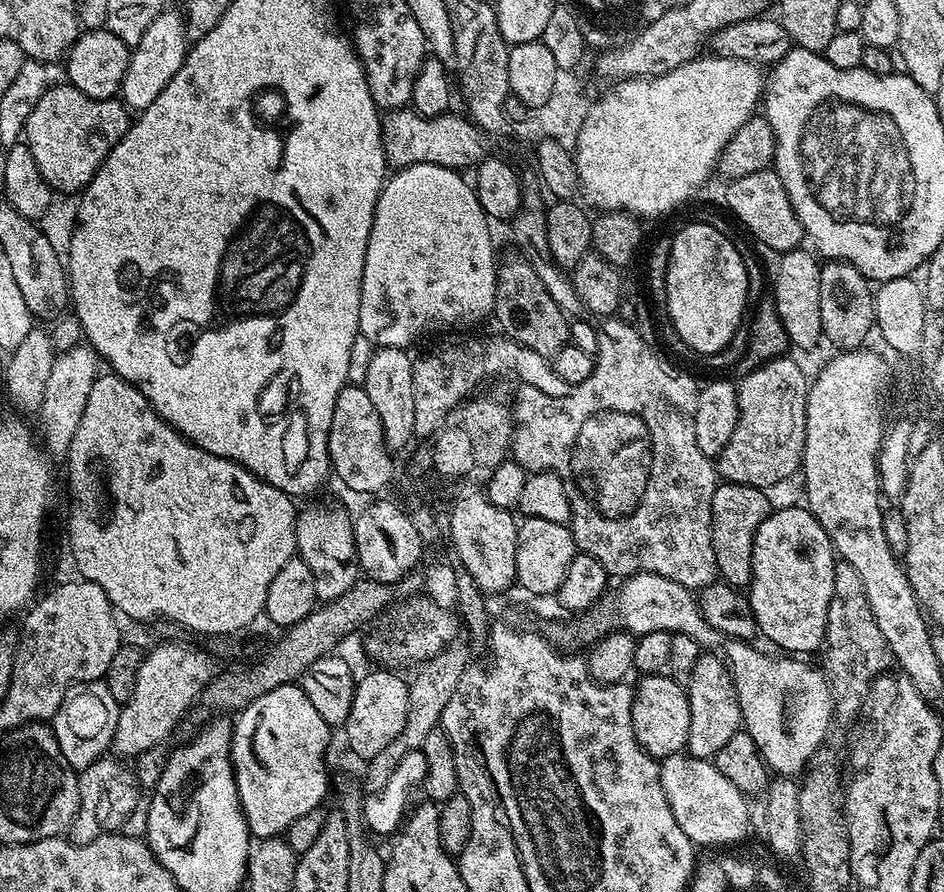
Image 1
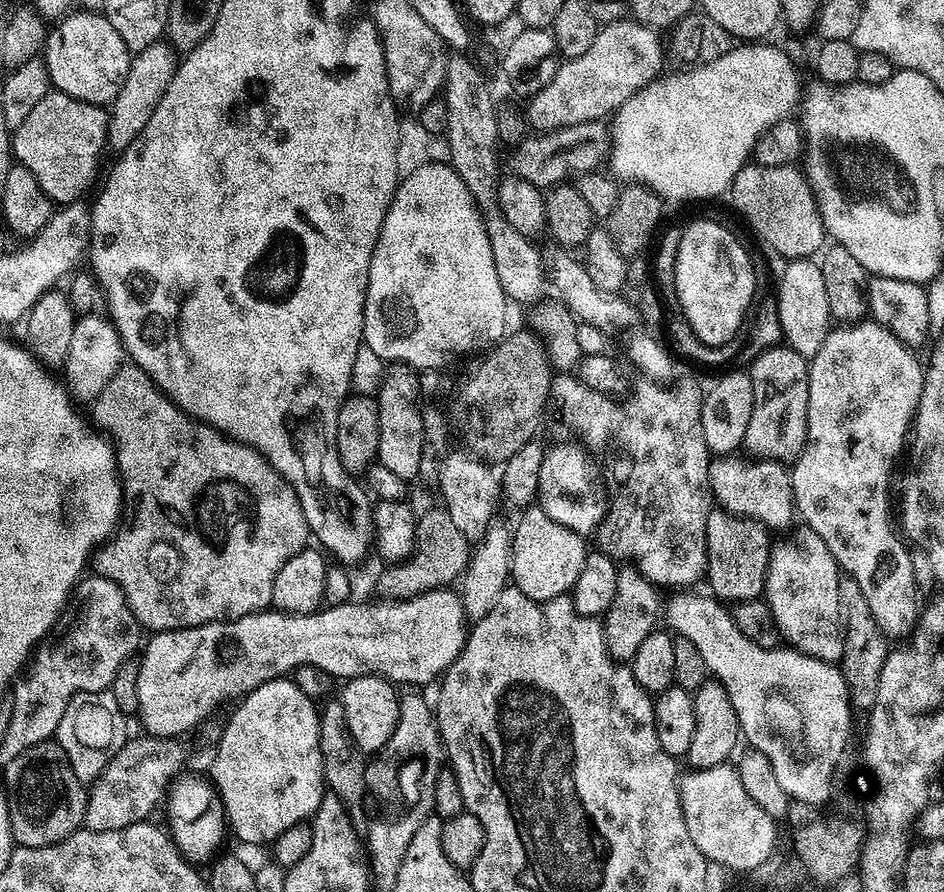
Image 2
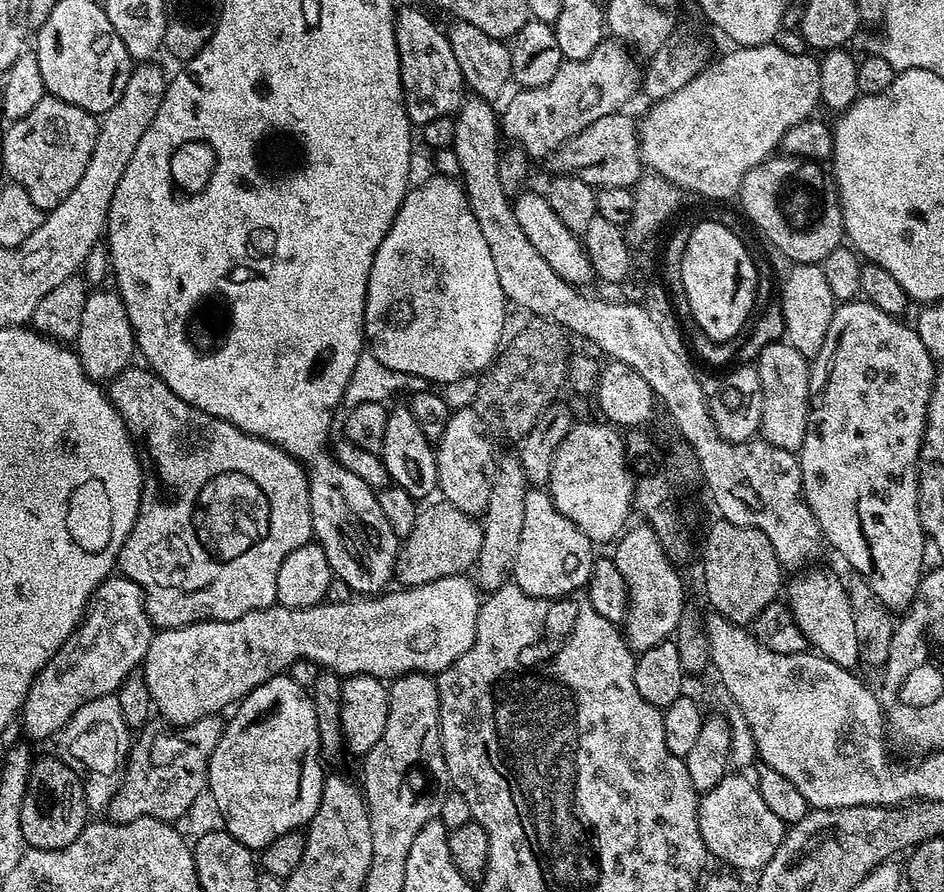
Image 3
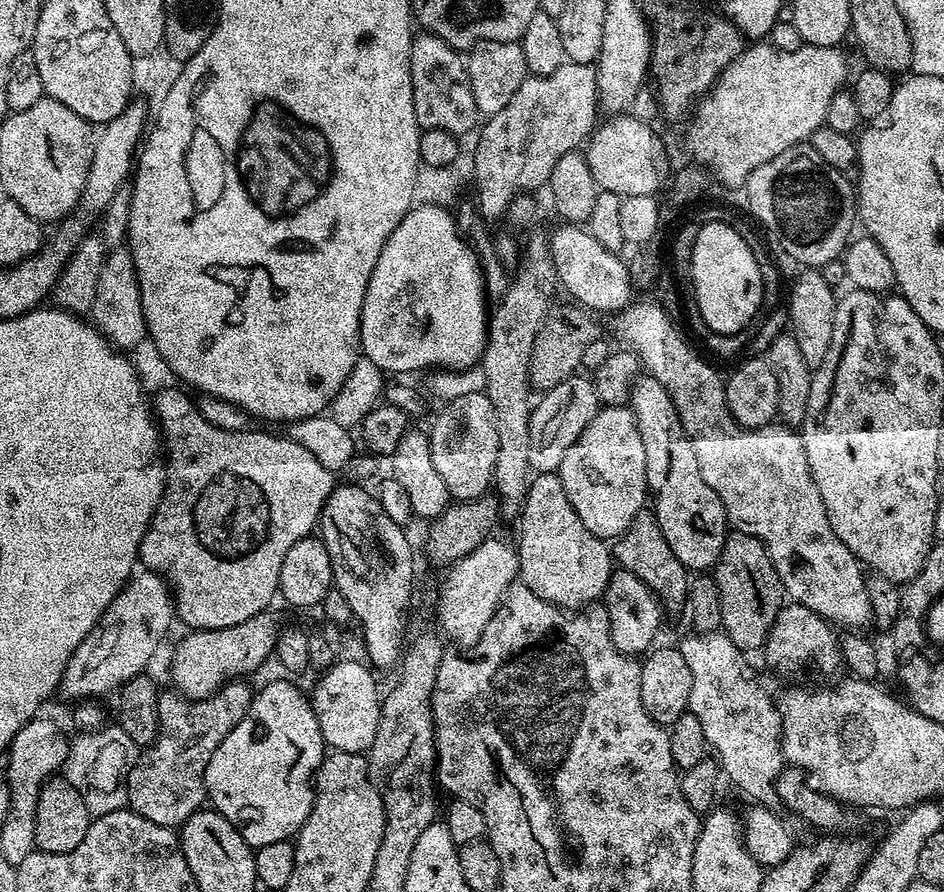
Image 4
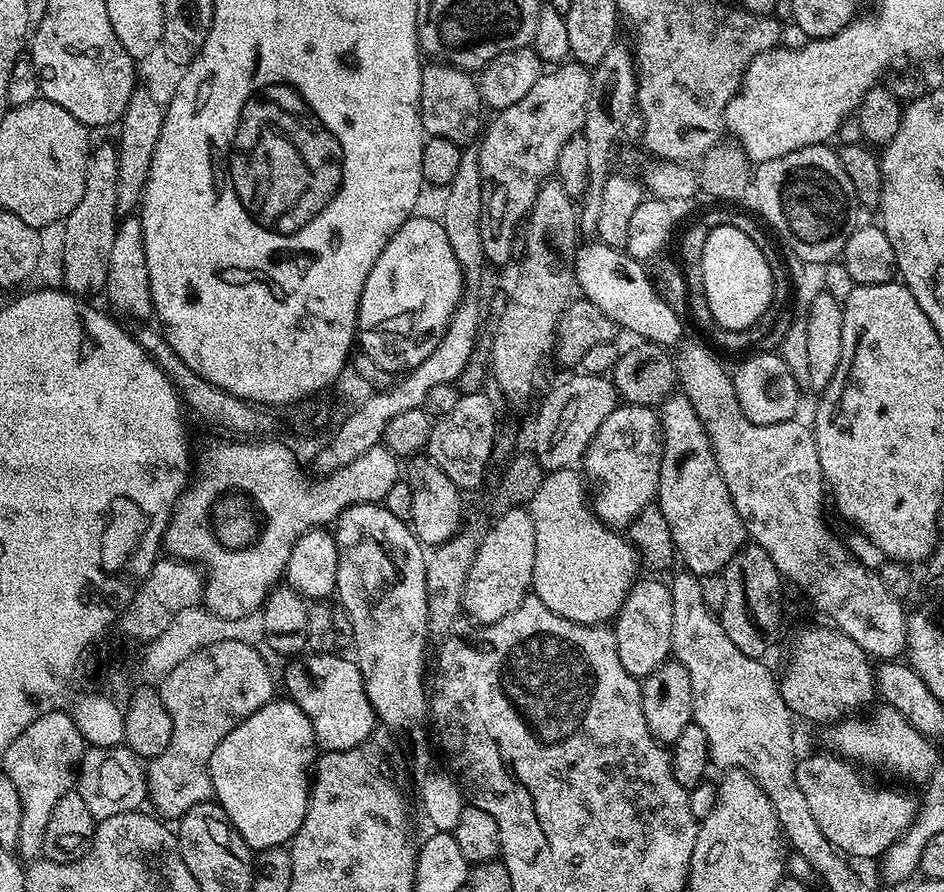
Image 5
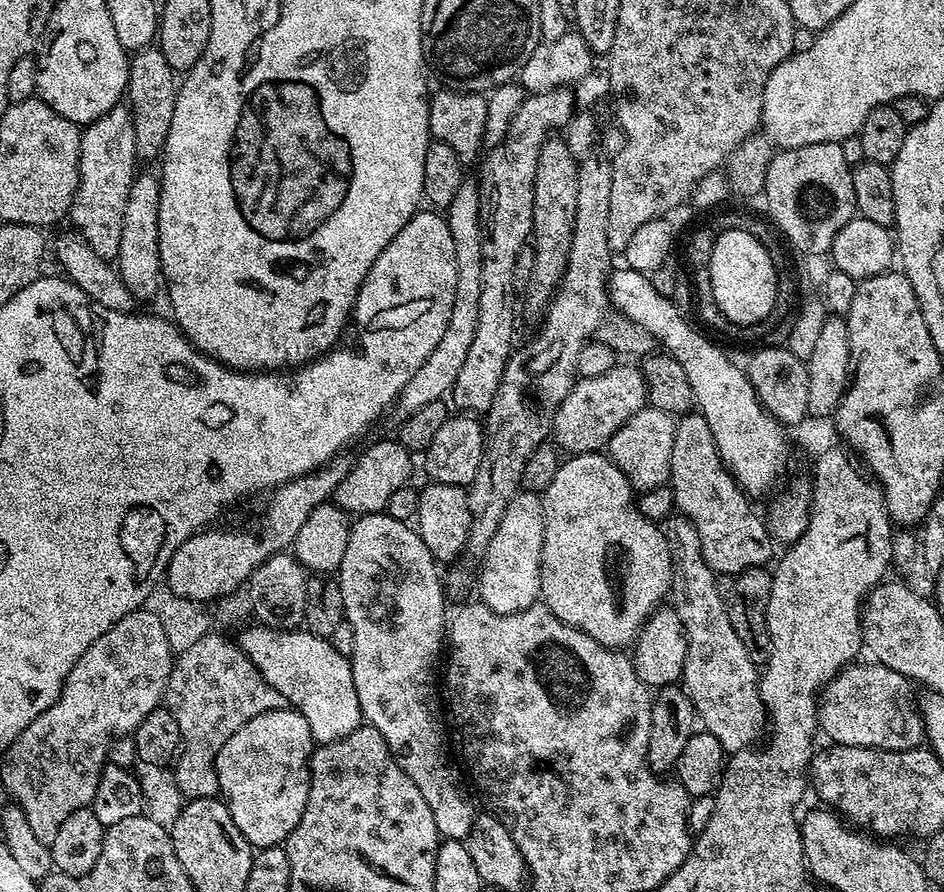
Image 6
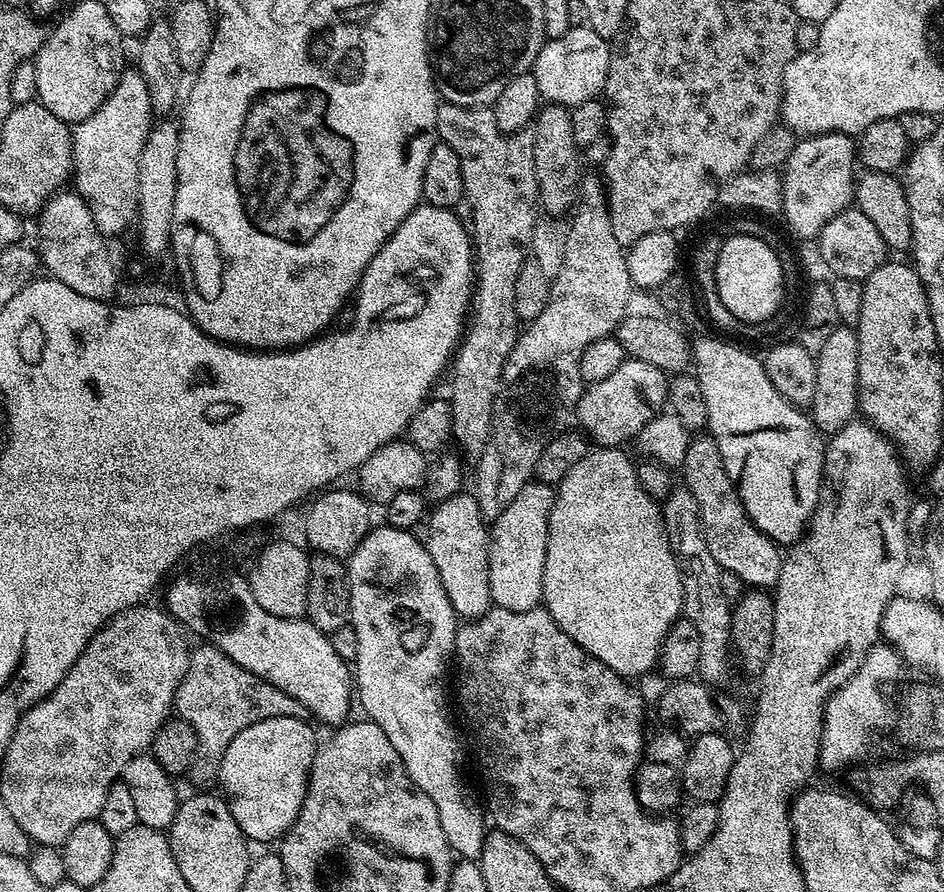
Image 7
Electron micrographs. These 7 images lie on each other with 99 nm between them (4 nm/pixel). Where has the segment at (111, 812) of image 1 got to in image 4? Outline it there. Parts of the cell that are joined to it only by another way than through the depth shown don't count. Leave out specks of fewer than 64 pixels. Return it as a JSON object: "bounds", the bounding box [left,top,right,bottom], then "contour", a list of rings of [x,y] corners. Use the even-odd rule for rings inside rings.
{"bounds":[127,679,254,830],"contour":[[[243,679],[234,680],[231,684],[219,688],[213,696],[201,700],[188,700],[187,697],[181,696],[175,691],[167,691],[161,691],[158,698],[160,735],[156,737],[156,743],[147,745],[137,755],[136,764],[128,774],[127,807],[158,826],[176,830],[183,826],[195,812],[199,812],[205,807],[206,766],[210,762],[214,750],[218,750],[218,746],[226,738],[226,734],[230,734],[230,730],[234,730],[234,726],[238,726],[238,722],[242,722],[242,718],[248,712],[248,707],[252,704],[254,688],[251,688]]]}

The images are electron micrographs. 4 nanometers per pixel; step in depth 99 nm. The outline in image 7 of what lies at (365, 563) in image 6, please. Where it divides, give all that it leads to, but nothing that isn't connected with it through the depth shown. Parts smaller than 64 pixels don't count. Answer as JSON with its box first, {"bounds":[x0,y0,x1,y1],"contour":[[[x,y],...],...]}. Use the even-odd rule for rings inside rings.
{"bounds":[346,527,486,861],"contour":[[[369,527],[366,535],[360,540],[360,545],[352,551],[351,556],[347,557],[346,567],[348,569],[348,585],[350,586],[350,606],[352,607],[350,625],[357,632],[358,640],[357,656],[354,661],[354,688],[358,693],[359,707],[360,704],[364,707],[363,715],[374,721],[382,730],[382,734],[386,734],[386,738],[390,738],[394,750],[398,750],[412,781],[423,790],[426,798],[430,798],[430,802],[434,802],[434,806],[438,806],[438,822],[442,822],[446,842],[452,848],[453,853],[465,860],[479,861],[486,835],[486,827],[484,828],[485,813],[482,808],[482,813],[480,813],[479,806],[468,801],[468,792],[464,789],[463,778],[460,777],[460,744],[456,741],[456,732],[452,729],[451,722],[448,721],[448,700],[444,697],[444,675],[447,674],[448,668],[450,672],[450,661],[453,659],[456,650],[458,614],[453,610],[450,598],[442,586],[442,578],[438,574],[436,564],[430,558],[425,541],[423,539],[415,540],[412,535],[413,533],[406,528]]]}

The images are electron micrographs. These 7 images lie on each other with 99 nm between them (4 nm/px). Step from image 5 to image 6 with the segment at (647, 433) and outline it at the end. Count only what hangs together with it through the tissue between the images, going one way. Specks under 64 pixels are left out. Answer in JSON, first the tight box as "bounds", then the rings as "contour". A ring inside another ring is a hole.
{"bounds":[606,406,675,493],"contour":[[[645,406],[608,439],[606,452],[633,489],[643,493],[652,488],[663,488],[670,480],[670,458],[674,454],[675,433],[673,413]]]}

